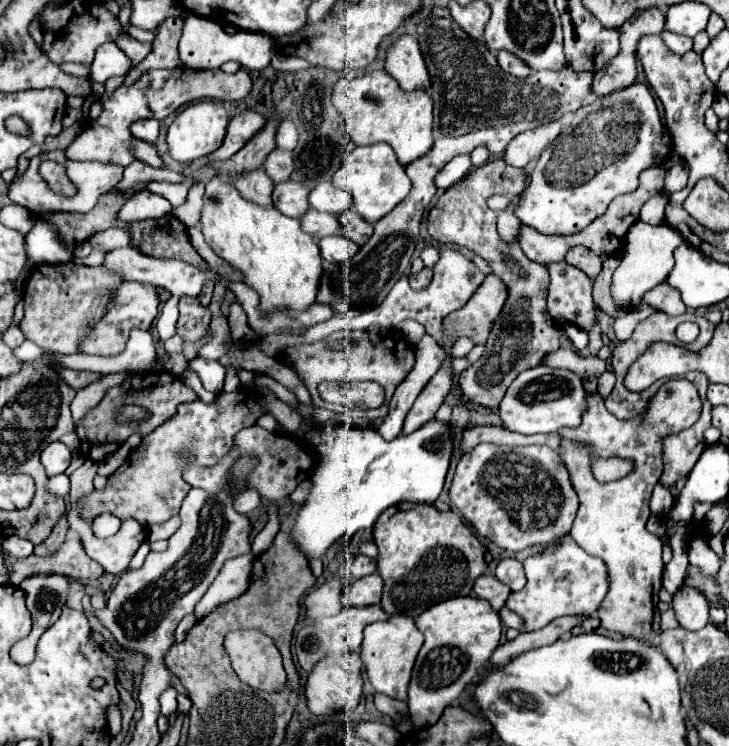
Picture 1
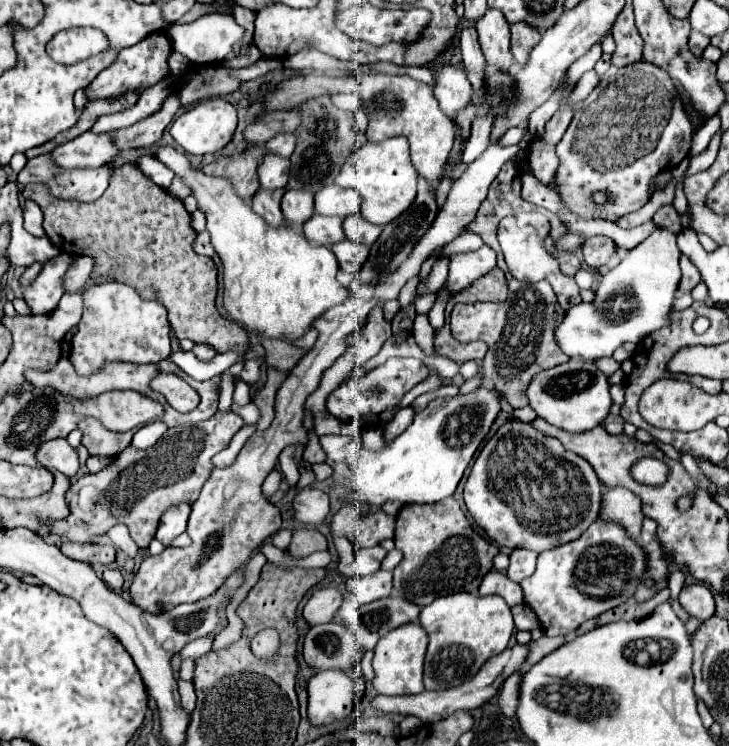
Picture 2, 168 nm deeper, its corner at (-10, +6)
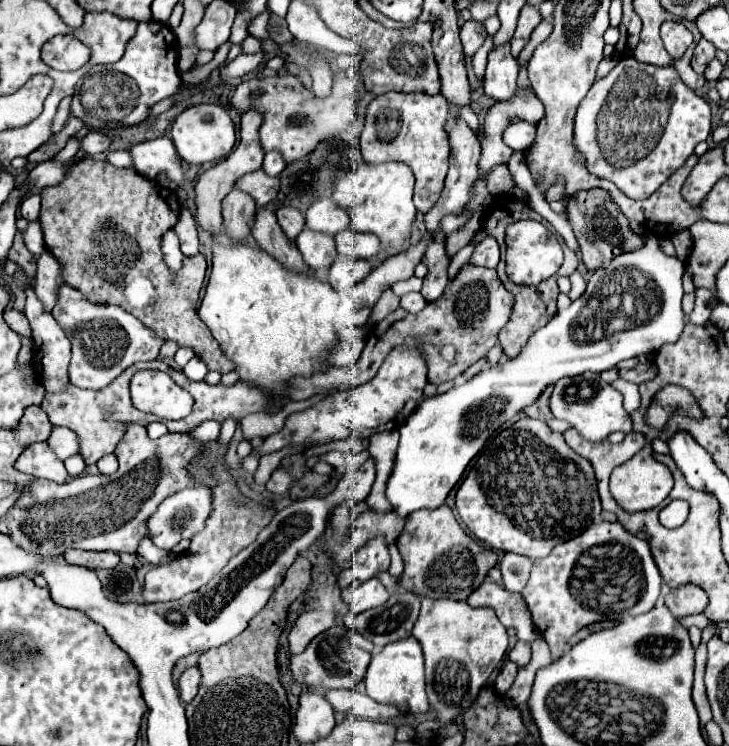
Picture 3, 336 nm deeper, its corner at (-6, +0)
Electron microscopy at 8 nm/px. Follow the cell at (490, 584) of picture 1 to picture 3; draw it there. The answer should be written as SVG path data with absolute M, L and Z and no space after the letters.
M487 580L467 598L467 602L475 608L491 606L505 626L517 628L519 640L533 642L537 638L535 624L531 620L531 614L527 612L527 604L521 594L509 592L503 586Z

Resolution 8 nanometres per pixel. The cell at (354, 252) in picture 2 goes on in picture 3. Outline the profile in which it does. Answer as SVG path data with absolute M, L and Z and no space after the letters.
M337 256L329 268L327 280L335 290L349 290L355 282L363 280L371 272L371 264L363 258Z

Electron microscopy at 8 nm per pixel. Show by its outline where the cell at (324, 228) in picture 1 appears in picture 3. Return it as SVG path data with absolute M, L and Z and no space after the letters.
M303 228L301 234L295 238L295 244L297 244L299 252L303 254L305 264L311 266L313 270L325 270L337 258L335 240L331 234Z

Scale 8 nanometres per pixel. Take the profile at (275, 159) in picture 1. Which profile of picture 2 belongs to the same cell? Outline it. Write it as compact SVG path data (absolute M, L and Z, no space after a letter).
M267 154L259 164L257 172L259 172L261 188L267 188L267 190L283 188L289 180L289 160L277 154Z

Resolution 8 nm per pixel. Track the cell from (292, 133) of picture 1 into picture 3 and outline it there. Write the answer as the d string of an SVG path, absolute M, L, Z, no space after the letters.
M267 152L265 154L265 162L263 162L263 170L269 174L269 176L279 176L285 168L285 160L283 160L283 154L281 152Z

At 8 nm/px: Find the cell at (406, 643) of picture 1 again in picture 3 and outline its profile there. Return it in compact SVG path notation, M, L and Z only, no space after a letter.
M407 636L403 640L391 642L381 652L371 658L371 664L365 672L367 694L381 704L395 704L397 708L409 714L421 714L429 710L425 696L425 676L423 676L423 652L417 638Z

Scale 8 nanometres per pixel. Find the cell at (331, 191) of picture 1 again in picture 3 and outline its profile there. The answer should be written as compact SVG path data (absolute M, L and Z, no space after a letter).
M331 198L315 200L315 204L307 208L305 220L307 228L327 234L337 234L341 230L347 230L347 226L351 226L349 212L345 208L339 208L339 204L335 204Z

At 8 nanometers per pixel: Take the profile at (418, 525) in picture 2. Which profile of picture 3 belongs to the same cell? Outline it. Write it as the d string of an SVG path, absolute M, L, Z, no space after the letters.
M447 504L437 510L411 512L397 538L397 548L405 562L399 584L419 598L467 600L469 594L481 586L487 572L497 564L497 554L467 536Z

